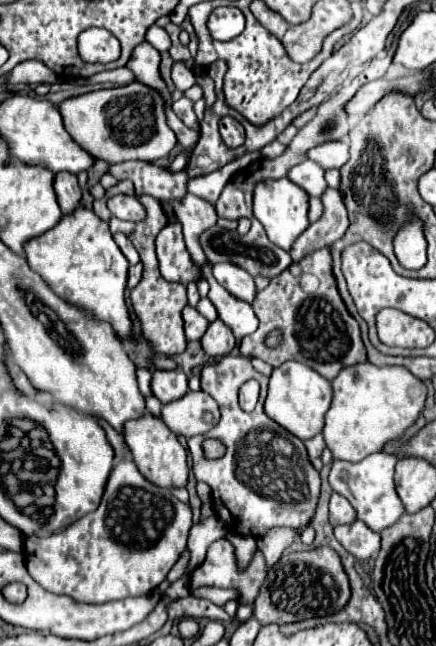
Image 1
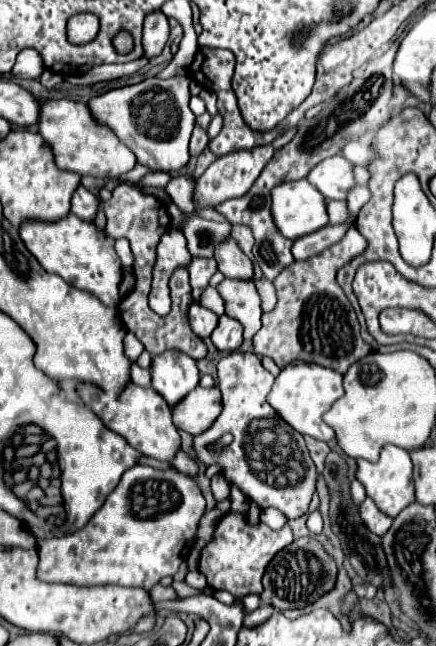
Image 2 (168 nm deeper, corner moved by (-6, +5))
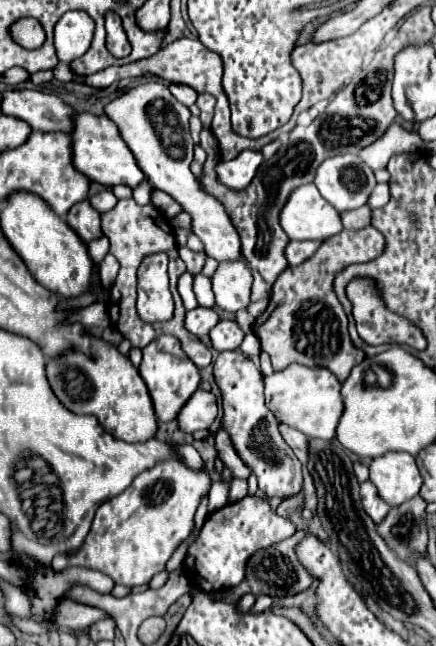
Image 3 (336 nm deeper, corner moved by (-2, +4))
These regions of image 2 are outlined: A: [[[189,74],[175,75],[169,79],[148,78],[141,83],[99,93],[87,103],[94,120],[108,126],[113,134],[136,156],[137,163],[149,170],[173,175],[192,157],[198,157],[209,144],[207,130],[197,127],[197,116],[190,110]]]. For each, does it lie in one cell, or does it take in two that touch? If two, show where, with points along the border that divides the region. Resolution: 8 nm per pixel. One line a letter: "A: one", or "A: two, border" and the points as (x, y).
A: two, border (196, 126), (192, 130), (188, 142), (188, 153), (190, 155)

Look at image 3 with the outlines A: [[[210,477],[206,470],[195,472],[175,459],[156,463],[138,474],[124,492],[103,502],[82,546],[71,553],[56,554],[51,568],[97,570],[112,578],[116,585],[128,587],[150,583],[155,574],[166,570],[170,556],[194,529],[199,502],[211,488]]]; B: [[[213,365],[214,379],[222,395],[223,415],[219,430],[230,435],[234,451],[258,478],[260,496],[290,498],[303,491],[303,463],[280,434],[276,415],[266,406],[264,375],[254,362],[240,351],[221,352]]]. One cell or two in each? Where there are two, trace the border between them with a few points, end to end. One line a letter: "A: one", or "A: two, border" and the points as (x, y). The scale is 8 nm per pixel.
A: one
B: one

